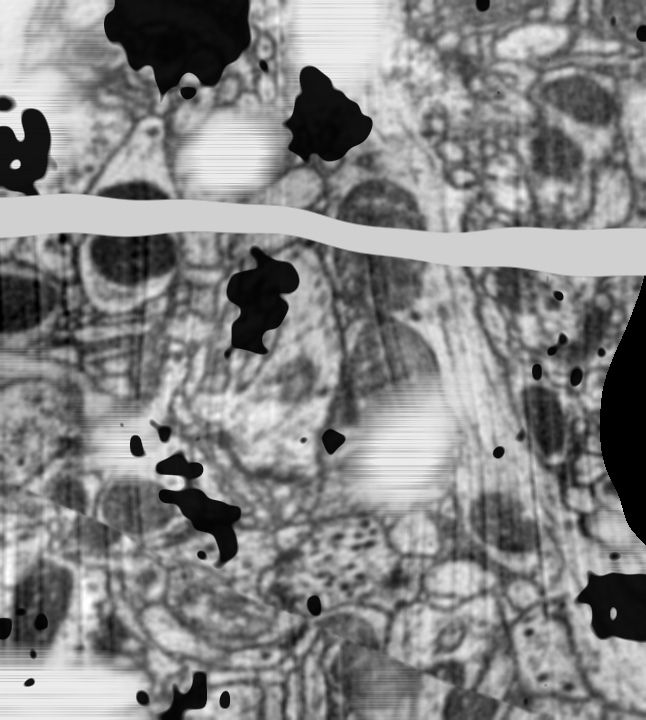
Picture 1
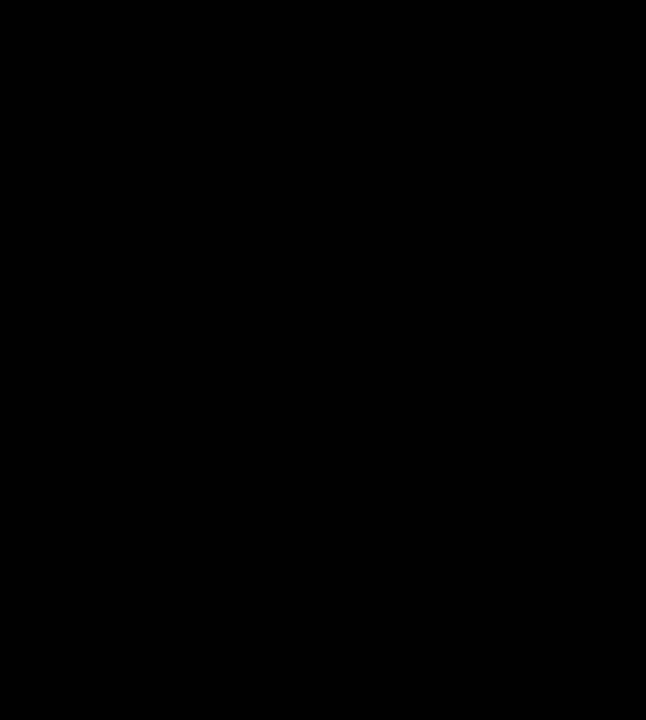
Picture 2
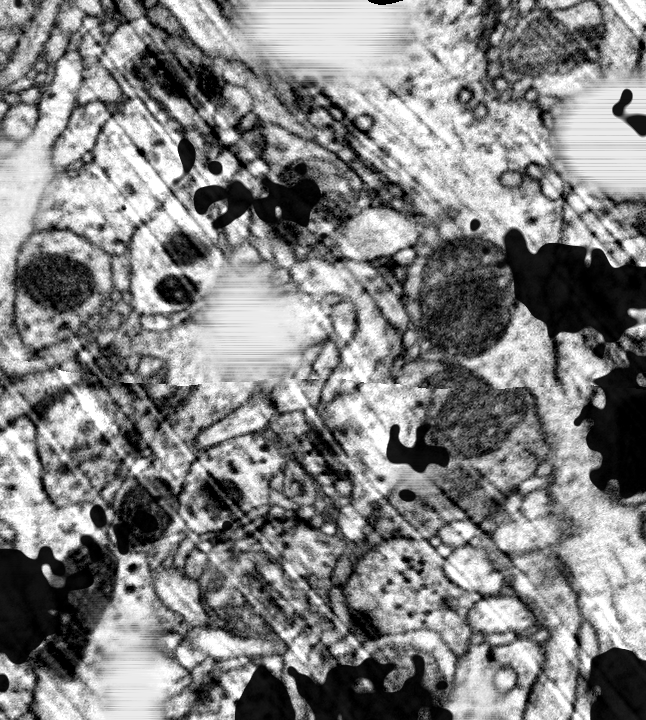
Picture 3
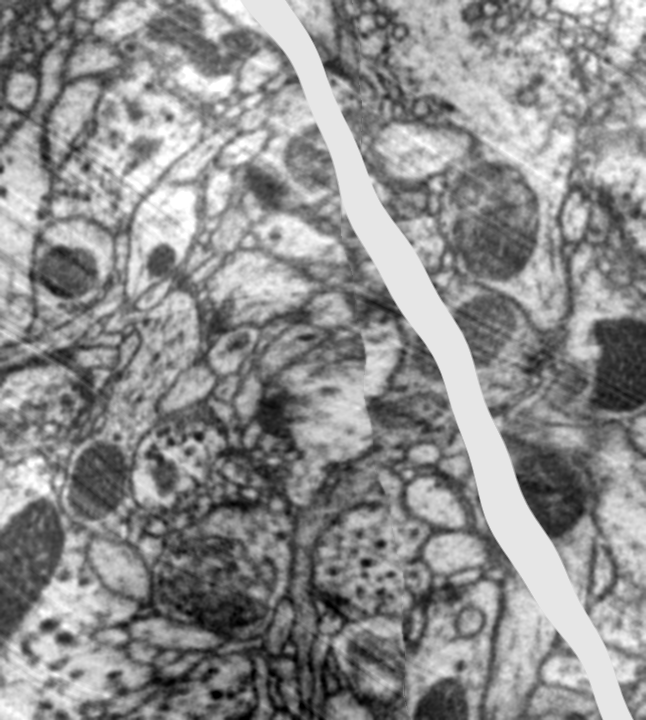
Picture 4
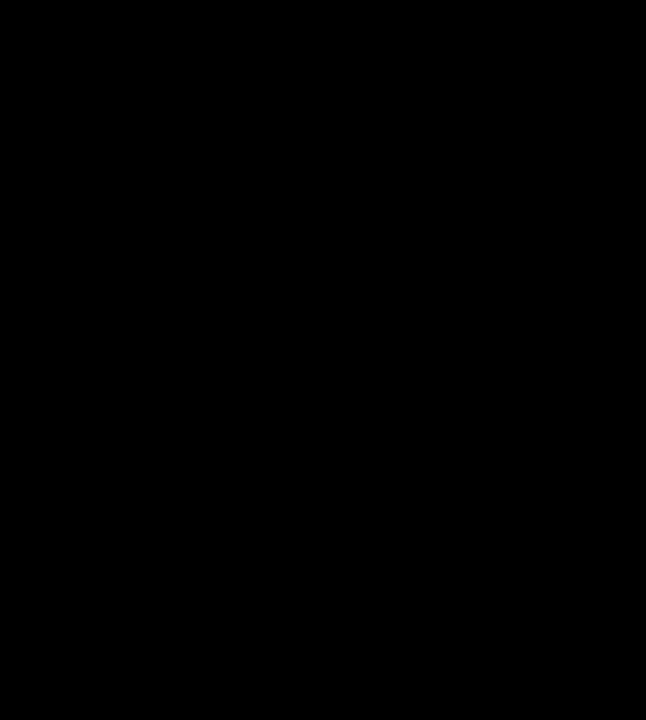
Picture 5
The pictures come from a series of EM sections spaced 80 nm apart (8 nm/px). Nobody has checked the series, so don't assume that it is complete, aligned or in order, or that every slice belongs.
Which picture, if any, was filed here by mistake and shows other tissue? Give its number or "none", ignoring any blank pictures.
none

